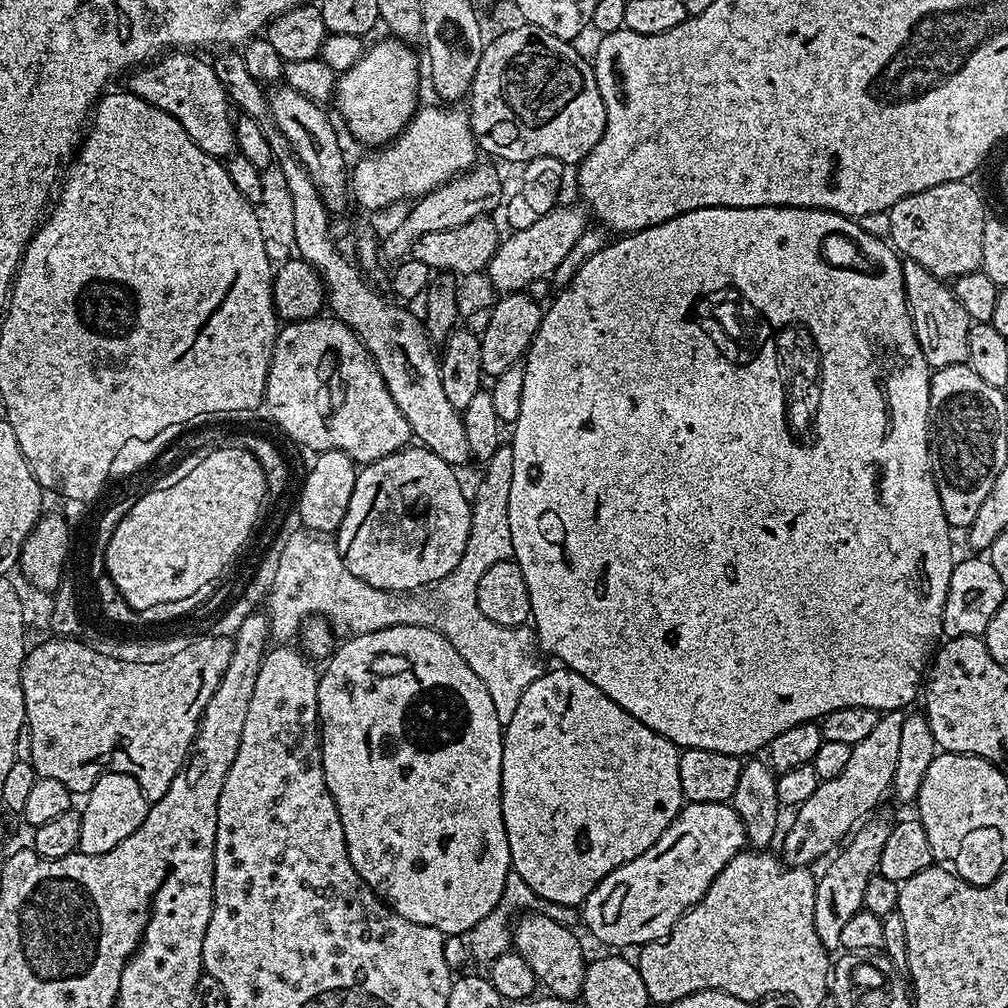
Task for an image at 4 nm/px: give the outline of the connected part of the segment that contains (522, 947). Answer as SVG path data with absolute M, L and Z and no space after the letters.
M528 910L519 917L520 921L515 921L511 929L512 942L511 947L526 962L530 962L530 970L534 970L537 981L549 988L551 995L557 1000L575 1001L584 990L584 971L586 969L586 959L584 960L584 948L580 945L580 940L571 931L573 930L567 924L560 924L554 918L544 915L538 910Z

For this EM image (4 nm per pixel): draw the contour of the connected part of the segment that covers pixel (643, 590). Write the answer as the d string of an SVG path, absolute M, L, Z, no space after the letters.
M758 206L758 207L757 207L757 208L699 208L699 209L698 209L698 210L690 210L690 211L689 211L689 212L687 212L687 213L686 213L686 214L682 214L682 215L681 215L681 216L675 216L675 217L674 217L674 218L670 218L670 219L669 219L669 220L667 220L667 221L666 221L666 222L662 222L662 223L661 223L661 224L659 224L659 225L658 225L658 226L650 226L650 227L649 227L649 228L647 228L647 229L646 229L646 230L642 230L642 231L641 231L641 232L629 232L629 233L627 233L627 234L624 234L624 235L621 235L621 236L620 236L620 237L619 237L619 238L616 238L616 239L613 239L613 240L612 240L612 241L611 241L611 242L609 242L609 243L608 243L608 245L607 245L607 246L606 246L606 247L605 247L605 248L603 248L603 249L602 249L602 250L598 250L598 254L594 254L594 258L590 258L590 259L589 259L589 260L588 260L588 261L586 261L586 263L585 263L585 264L584 264L584 265L582 265L582 267L581 267L581 268L580 268L580 269L579 269L579 270L578 270L578 274L574 274L574 278L573 278L573 279L572 279L572 281L571 281L571 282L569 282L569 284L568 284L568 285L567 285L567 286L566 286L566 287L564 287L564 288L562 288L562 289L559 289L559 292L558 292L558 295L560 295L560 297L558 297L558 298L557 298L557 300L556 300L556 301L554 301L554 302L553 302L553 304L552 304L552 305L550 305L550 306L549 306L549 308L546 308L546 311L545 311L545 312L544 312L544 313L543 313L543 315L541 315L541 318L540 318L540 325L539 325L539 326L538 326L538 330L537 330L537 331L536 331L536 336L535 336L535 337L534 337L534 339L533 339L533 340L532 340L532 344L531 344L531 346L529 346L529 348L528 348L528 351L527 351L527 353L526 353L526 359L525 359L525 360L524 360L524 361L523 361L523 366L524 366L524 381L523 381L523 382L522 382L522 410L521 410L521 412L520 412L520 413L518 413L518 418L517 418L517 419L516 419L516 422L515 422L515 425L514 425L514 427L513 427L513 428L512 428L512 429L511 429L511 432L512 432L512 431L513 431L513 432L512 432L512 441L510 441L510 447L511 447L511 450L512 450L512 453L513 453L513 454L514 454L514 479L513 479L513 480L512 480L512 481L510 481L510 506L509 506L509 507L508 507L508 509L509 509L509 510L510 510L510 542L511 542L511 543L512 543L512 554L513 554L513 557L514 557L514 559L515 559L515 562L516 562L516 565L518 565L518 566L519 566L519 568L520 568L520 569L521 569L521 570L522 570L522 578L526 578L526 586L527 586L527 587L528 587L528 589L529 589L529 590L530 590L530 606L531 606L531 607L532 607L532 619L531 619L531 623L532 623L532 624L533 624L533 625L534 625L534 631L535 631L535 634L536 634L536 638L537 638L537 641L538 641L538 644L539 644L539 647L540 647L540 648L541 648L541 649L543 649L543 651L544 651L544 648L545 648L545 650L546 650L546 651L548 651L548 652L549 652L549 654L550 654L550 655L552 655L552 656L557 656L557 658L558 658L558 659L560 659L560 660L557 660L557 661L559 661L559 663L560 663L560 664L561 664L561 665L563 665L563 667L565 667L565 668L567 668L567 669L569 669L569 670L571 670L571 671L574 671L574 672L577 672L577 674L579 674L579 676L581 676L581 677L582 677L582 678L586 678L586 679L587 679L587 680L589 680L589 681L590 681L590 683L591 683L591 684L593 684L593 685L594 685L594 686L598 686L598 690L602 690L602 694L606 694L606 695L607 695L607 696L608 696L608 697L609 697L609 698L610 698L610 699L612 699L612 700L613 700L613 701L614 701L614 703L616 703L616 704L617 704L617 705L618 705L618 706L622 706L622 710L626 710L626 711L627 711L627 712L629 712L629 714L631 714L631 715L632 715L632 716L633 716L633 717L634 717L634 718L638 718L638 722L642 722L642 723L643 723L643 724L645 724L645 725L646 725L646 726L650 726L650 730L654 730L654 731L655 731L655 732L657 732L657 733L658 733L658 734L662 734L662 735L663 735L663 736L665 736L665 738L667 738L667 740L668 740L668 741L670 741L670 743L671 743L671 744L675 744L675 745L676 745L676 747L677 747L677 748L679 748L679 749L681 749L681 750L683 750L683 749L686 749L686 748L697 748L697 749L698 749L698 750L714 750L714 751L715 751L715 752L717 752L717 753L718 753L718 754L730 754L730 755L731 755L731 756L738 756L738 757L741 757L741 758L748 758L748 757L751 757L751 756L752 756L752 755L753 755L753 754L756 754L756 753L759 753L759 752L756 752L756 751L758 751L758 750L759 750L759 748L760 748L760 751L761 751L761 750L764 750L764 749L767 749L767 746L768 746L768 743L770 743L770 742L771 742L771 740L773 740L773 739L774 739L774 738L778 738L778 734L782 734L782 730L790 730L790 726L798 726L798 725L799 725L799 724L810 724L810 723L813 723L813 722L816 722L816 721L819 721L819 720L820 720L820 719L821 719L821 718L822 718L822 717L823 717L823 716L825 716L825 715L826 715L826 714L830 714L830 713L831 713L831 712L833 712L833 711L834 711L834 710L838 710L838 709L839 709L839 708L841 708L841 707L842 707L842 706L866 706L866 707L867 707L867 708L869 708L869 709L870 709L870 710L874 710L874 711L875 711L875 712L879 712L879 713L881 713L881 714L883 714L883 713L886 713L886 712L898 712L898 711L901 711L901 710L904 710L904 709L907 709L907 708L908 708L908 707L906 707L906 706L907 706L907 704L908 704L908 703L910 703L910 702L911 702L911 700L912 700L912 699L914 699L914 698L915 698L915 696L916 696L916 699L917 699L917 696L918 696L918 693L919 693L919 692L920 692L920 691L921 691L921 688L922 688L922 677L923 677L923 676L924 676L924 675L925 675L925 672L926 672L926 665L927 665L927 664L928 664L928 663L929 663L929 660L930 660L930 657L931 657L931 656L932 656L932 655L933 655L933 652L934 652L934 649L935 649L935 648L936 648L936 647L937 647L937 644L938 644L938 641L939 641L939 640L940 640L940 639L941 639L941 636L942 636L942 633L943 633L943 631L944 631L944 623L943 623L943 622L942 622L942 614L943 614L943 613L944 613L944 607L945 607L945 606L946 606L946 594L947 594L947 593L948 593L948 587L949 587L949 586L950 586L950 574L951 574L951 573L952 573L952 566L953 566L953 563L954 563L954 557L952 557L952 536L954 536L954 532L953 532L953 529L951 529L951 528L949 528L949 526L948 526L948 523L947 523L947 522L946 522L946 514L945 514L945 513L944 513L944 511L943 511L943 510L942 510L942 502L941 502L941 501L940 501L940 499L939 499L939 498L938 498L938 490L937 490L937 489L936 489L936 479L935 479L935 478L934 478L934 477L933 477L933 476L932 476L932 456L931 456L931 454L930 454L930 453L928 453L928 429L929 429L929 427L930 427L930 425L929 425L929 422L928 422L928 415L929 415L929 414L930 414L930 382L931 382L931 381L932 381L932 372L931 372L931 371L930 371L930 369L929 369L929 366L928 366L928 363L927 363L927 362L926 362L926 358L925 358L925 357L924 357L924 355L923 355L923 354L922 354L922 350L921 350L921 349L920 349L920 347L919 347L919 346L918 346L918 338L917 338L917 337L916 337L916 335L915 335L915 334L914 334L914 326L913 326L913 325L912 325L912 316L911 316L911 315L910 315L910 313L909 313L909 312L908 312L908 299L907 299L907 298L906 298L906 294L905 294L905 293L904 293L904 265L903 265L903 263L902 263L902 260L901 260L901 257L900 257L900 256L899 256L899 255L898 255L898 253L897 253L897 251L896 251L896 249L895 249L895 248L893 248L893 247L892 247L892 245L891 245L891 243L889 243L889 241L888 241L888 240L887 240L887 239L884 239L884 240L879 240L879 238L878 238L878 237L876 237L876 236L871 236L871 234L870 234L870 233L868 233L868 232L867 232L867 230L866 230L866 229L864 229L864 228L863 228L863 226L862 226L862 225L860 225L860 224L863 224L863 223L860 223L860 222L857 222L857 221L856 221L856 220L855 220L855 219L852 219L852 218L849 218L849 217L846 217L846 216L840 216L840 215L838 215L838 214L837 214L837 213L836 213L836 212L827 212L827 211L826 211L826 210L822 210L822 209L821 209L821 208L775 208L775 207L774 207L774 206Z

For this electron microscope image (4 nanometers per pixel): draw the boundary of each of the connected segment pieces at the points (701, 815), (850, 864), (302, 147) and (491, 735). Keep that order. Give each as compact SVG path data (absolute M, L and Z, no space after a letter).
M688 802L680 809L680 813L670 822L668 829L638 858L618 866L594 890L584 899L582 905L582 920L588 927L588 932L596 940L601 940L604 944L609 944L609 949L624 950L620 948L632 948L643 946L663 940L669 936L674 925L684 917L695 904L699 904L700 899L710 890L714 878L722 874L726 862L730 858L737 856L745 847L748 835L742 826L742 818L733 810L731 803L725 802L715 804L714 802L698 802L697 804Z
M871 820L861 823L851 833L850 839L843 845L844 852L837 851L823 865L824 873L819 873L814 898L814 930L826 949L840 948L842 930L846 927L846 922L850 922L850 918L854 918L854 914L858 914L864 908L866 886L870 886L870 878L877 875L889 825L883 824L880 820Z
M276 86L273 92L267 93L268 106L270 114L274 118L274 122L278 126L278 130L282 130L282 134L286 138L289 147L297 158L300 159L300 165L306 170L306 174L310 176L314 182L314 186L320 192L322 202L327 206L329 213L344 212L350 205L350 189L349 189L349 169L344 169L344 152L340 149L340 136L336 133L336 128L332 125L332 120L323 112L321 105L317 101L306 98L306 94L298 94L298 90L287 86Z
M394 626L370 634L352 636L339 645L327 657L328 664L318 676L318 724L320 729L320 757L324 767L326 786L334 798L338 818L342 822L342 834L346 838L346 850L354 870L373 892L402 918L418 922L422 926L434 926L445 937L463 937L471 932L486 914L500 907L504 896L506 878L512 871L510 842L506 838L506 826L502 818L502 746L504 733L498 714L494 714L494 702L490 690L482 686L482 678L466 666L462 654L450 646L450 642L434 628Z

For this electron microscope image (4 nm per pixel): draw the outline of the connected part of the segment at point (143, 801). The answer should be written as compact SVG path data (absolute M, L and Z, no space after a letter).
M103 772L94 782L94 786L87 792L88 800L82 807L82 834L80 835L79 851L87 856L106 854L122 842L122 838L130 838L138 826L146 818L150 802L144 797L142 786L130 774L121 772Z

